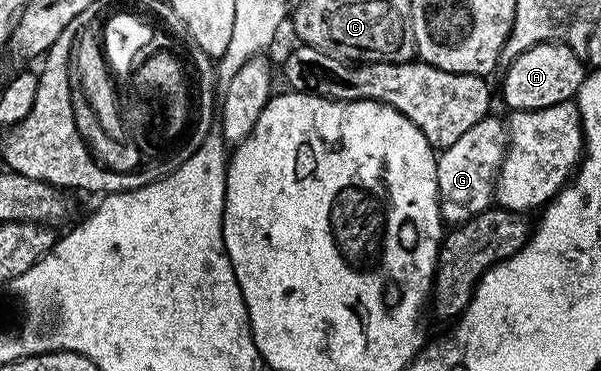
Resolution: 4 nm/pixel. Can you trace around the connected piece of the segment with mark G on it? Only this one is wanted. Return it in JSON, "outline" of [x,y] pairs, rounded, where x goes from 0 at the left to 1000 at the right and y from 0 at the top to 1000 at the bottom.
{"outline":[[[815,307],[804,315],[784,350],[775,350],[750,394],[732,402],[727,426],[727,520],[735,596],[759,609],[777,598],[790,577],[809,571],[824,539],[827,464],[840,423],[844,345]]]}

